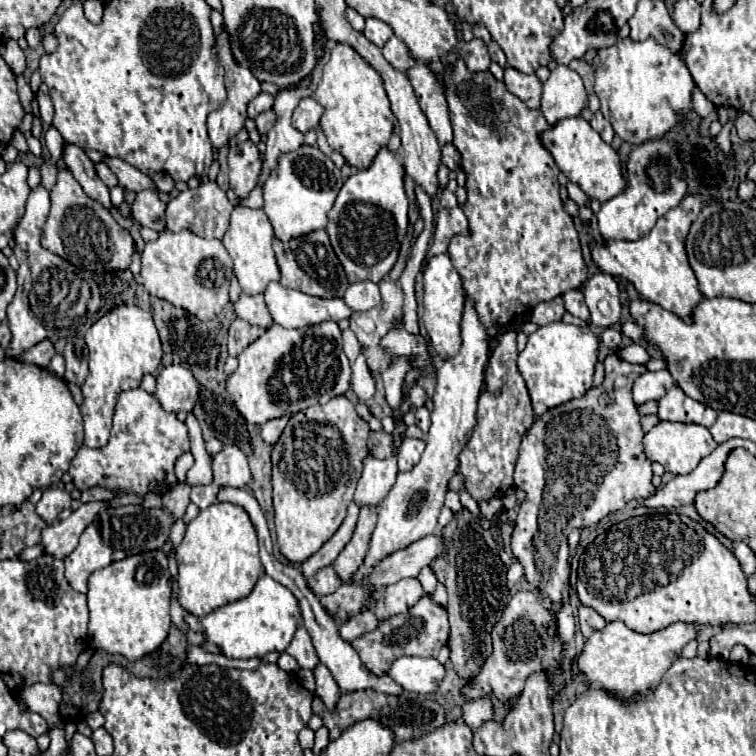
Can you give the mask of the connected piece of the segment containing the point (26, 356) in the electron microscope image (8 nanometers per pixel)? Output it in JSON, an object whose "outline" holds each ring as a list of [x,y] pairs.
{"outline":[[[42,340],[40,344],[24,350],[24,352],[20,354],[20,360],[22,360],[22,362],[28,362],[28,364],[36,364],[36,366],[40,366],[40,368],[46,368],[46,366],[50,364],[50,360],[52,360],[54,354],[56,354],[56,352],[54,352],[52,342],[50,342],[50,340]]]}

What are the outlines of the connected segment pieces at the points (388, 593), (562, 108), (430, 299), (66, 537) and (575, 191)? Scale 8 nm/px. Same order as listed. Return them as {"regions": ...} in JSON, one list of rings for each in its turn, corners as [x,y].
{"regions":[[[[404,578],[396,584],[390,584],[384,588],[382,598],[376,604],[376,616],[378,620],[388,620],[396,614],[408,612],[420,598],[424,596],[424,590],[416,578]]],[[[558,64],[542,86],[542,114],[548,124],[556,124],[562,118],[578,116],[588,104],[588,94],[584,90],[582,78],[568,66]]],[[[448,254],[432,256],[424,272],[424,326],[432,340],[432,348],[444,360],[458,354],[460,348],[460,318],[464,308],[464,288]]],[[[106,500],[80,504],[66,520],[50,524],[42,532],[42,546],[46,554],[54,558],[66,558],[76,548],[84,528],[88,528],[88,524],[92,524],[92,520],[96,520],[96,516],[100,516],[100,512],[106,512],[108,508],[110,502]]],[[[568,182],[566,184],[566,188],[568,188],[568,196],[578,204],[578,206],[582,206],[582,204],[588,204],[588,196],[582,192],[582,188],[578,186],[578,184],[572,184],[572,182]]]]}

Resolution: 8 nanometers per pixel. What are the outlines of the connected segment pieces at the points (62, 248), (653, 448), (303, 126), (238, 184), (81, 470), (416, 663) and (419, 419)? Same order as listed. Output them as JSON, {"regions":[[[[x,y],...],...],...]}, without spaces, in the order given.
{"regions":[[[[58,172],[58,180],[50,190],[50,202],[52,208],[42,230],[42,246],[46,250],[84,270],[98,270],[100,266],[104,266],[104,270],[124,270],[130,266],[134,250],[130,232],[124,230],[102,204],[96,204],[96,200],[86,196],[72,172]]],[[[660,422],[650,432],[644,434],[644,452],[648,460],[660,462],[672,474],[688,474],[692,472],[702,458],[716,450],[716,442],[710,436],[708,428],[698,424],[680,424],[680,422]]],[[[304,98],[296,106],[296,112],[292,116],[292,126],[302,134],[306,134],[308,130],[316,130],[322,112],[324,108],[314,98]]],[[[250,140],[232,146],[228,154],[228,168],[230,168],[230,188],[236,192],[238,198],[248,196],[248,192],[252,192],[252,188],[256,186],[262,168],[258,148]]],[[[128,390],[122,392],[116,412],[110,442],[104,448],[92,450],[82,446],[70,464],[72,482],[78,490],[88,490],[92,486],[116,488],[128,494],[146,494],[154,482],[160,482],[174,462],[190,450],[188,428],[176,418],[174,412],[164,412],[156,398],[148,398],[146,392]]],[[[404,656],[392,664],[388,676],[394,678],[408,692],[430,694],[440,686],[446,670],[436,658]]],[[[426,406],[416,408],[414,414],[416,414],[416,426],[426,434],[428,428],[430,428],[430,412],[428,412],[428,408]]]]}

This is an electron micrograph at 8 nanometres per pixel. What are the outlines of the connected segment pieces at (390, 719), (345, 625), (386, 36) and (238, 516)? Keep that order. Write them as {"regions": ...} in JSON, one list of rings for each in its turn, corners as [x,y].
{"regions":[[[[358,690],[358,692],[350,692],[350,694],[342,694],[340,700],[336,702],[336,708],[334,710],[328,710],[324,706],[324,702],[314,696],[314,702],[312,702],[312,710],[314,714],[318,714],[324,722],[324,726],[330,730],[330,740],[338,738],[348,726],[360,722],[360,720],[366,720],[366,718],[376,718],[380,720],[382,724],[386,724],[396,740],[414,740],[414,738],[420,738],[432,730],[436,730],[436,726],[444,726],[448,722],[448,712],[446,708],[442,708],[436,700],[418,700],[418,702],[412,702],[404,696],[388,696],[388,694],[382,694],[382,692],[376,692],[376,690]]],[[[362,610],[360,614],[356,614],[356,616],[352,616],[350,620],[342,622],[340,628],[338,628],[338,632],[340,632],[342,640],[352,642],[352,640],[356,640],[358,636],[362,636],[362,634],[374,630],[378,624],[380,624],[380,622],[376,620],[376,616],[374,616],[372,610]]],[[[366,18],[364,36],[366,36],[370,42],[374,42],[378,48],[382,48],[382,46],[394,36],[394,32],[392,32],[392,28],[390,28],[386,22],[382,22],[382,20],[378,20],[378,18]]],[[[214,502],[202,510],[186,528],[182,544],[176,548],[178,562],[178,602],[194,616],[208,616],[216,608],[240,600],[252,592],[262,570],[258,538],[244,508],[230,502]]]]}

